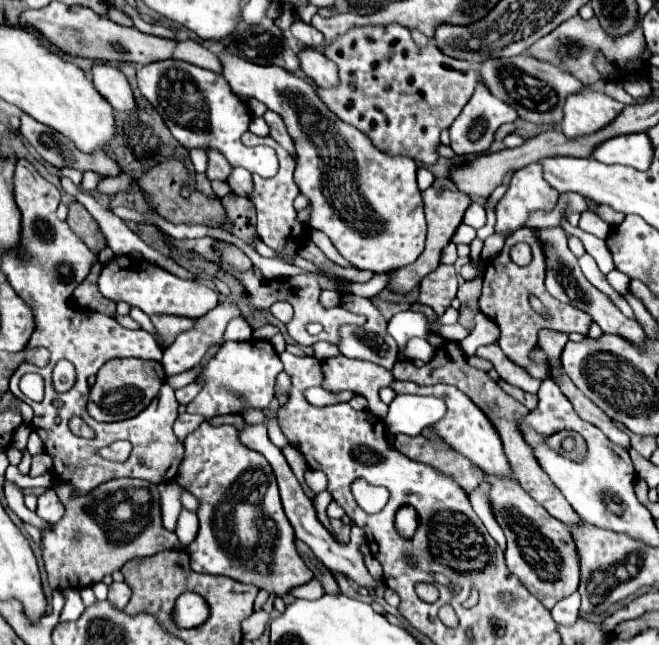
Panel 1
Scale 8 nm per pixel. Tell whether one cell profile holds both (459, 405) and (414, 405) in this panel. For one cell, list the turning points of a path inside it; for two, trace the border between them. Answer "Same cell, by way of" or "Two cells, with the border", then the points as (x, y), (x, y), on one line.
Two cells, with the border (398, 395), (429, 395), (444, 400), (447, 407), (445, 417), (441, 418), (441, 421), (438, 421), (431, 427)

